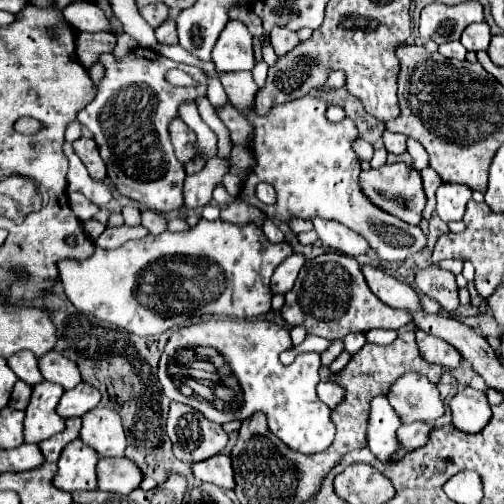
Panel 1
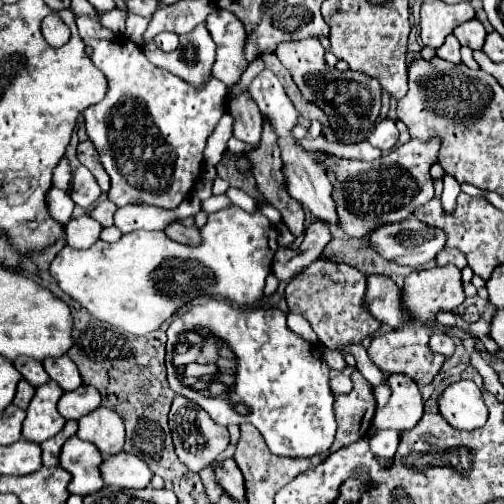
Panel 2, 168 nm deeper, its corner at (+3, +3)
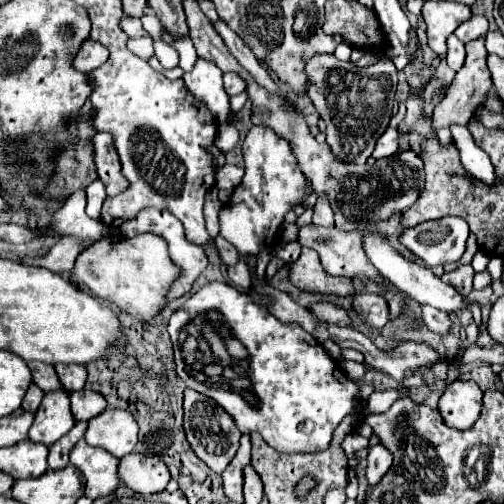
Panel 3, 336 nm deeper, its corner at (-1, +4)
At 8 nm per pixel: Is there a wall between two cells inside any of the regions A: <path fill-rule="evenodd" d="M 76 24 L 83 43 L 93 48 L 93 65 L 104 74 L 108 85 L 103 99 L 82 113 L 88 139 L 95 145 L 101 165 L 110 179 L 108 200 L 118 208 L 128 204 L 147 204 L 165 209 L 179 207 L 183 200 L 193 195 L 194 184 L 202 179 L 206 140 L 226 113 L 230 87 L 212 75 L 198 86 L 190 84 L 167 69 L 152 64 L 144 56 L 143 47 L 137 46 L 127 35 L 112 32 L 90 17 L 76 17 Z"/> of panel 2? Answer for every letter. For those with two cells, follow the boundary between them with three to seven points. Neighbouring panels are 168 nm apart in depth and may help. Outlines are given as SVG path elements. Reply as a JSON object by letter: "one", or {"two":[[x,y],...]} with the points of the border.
{"A":"one"}

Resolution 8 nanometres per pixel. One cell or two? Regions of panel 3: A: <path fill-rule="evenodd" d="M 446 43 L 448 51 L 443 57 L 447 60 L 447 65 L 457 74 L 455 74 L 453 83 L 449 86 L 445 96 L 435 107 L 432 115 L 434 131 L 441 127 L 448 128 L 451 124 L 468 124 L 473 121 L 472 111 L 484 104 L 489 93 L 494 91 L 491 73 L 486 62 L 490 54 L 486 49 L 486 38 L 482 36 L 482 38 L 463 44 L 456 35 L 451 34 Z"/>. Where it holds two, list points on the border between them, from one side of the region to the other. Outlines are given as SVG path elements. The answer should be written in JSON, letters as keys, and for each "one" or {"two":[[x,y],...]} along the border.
{"A":{"two":[[465,44],[464,63],[456,72]]}}

